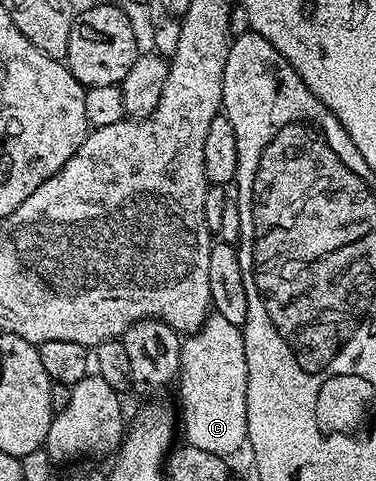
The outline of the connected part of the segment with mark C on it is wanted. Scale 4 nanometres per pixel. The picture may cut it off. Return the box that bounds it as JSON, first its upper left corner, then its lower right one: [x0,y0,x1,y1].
[177,313,247,458]

